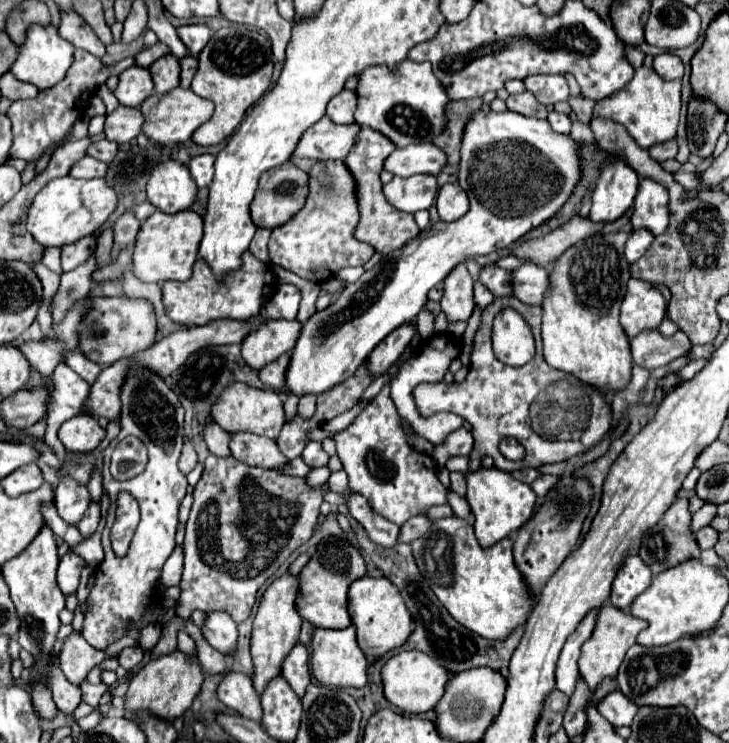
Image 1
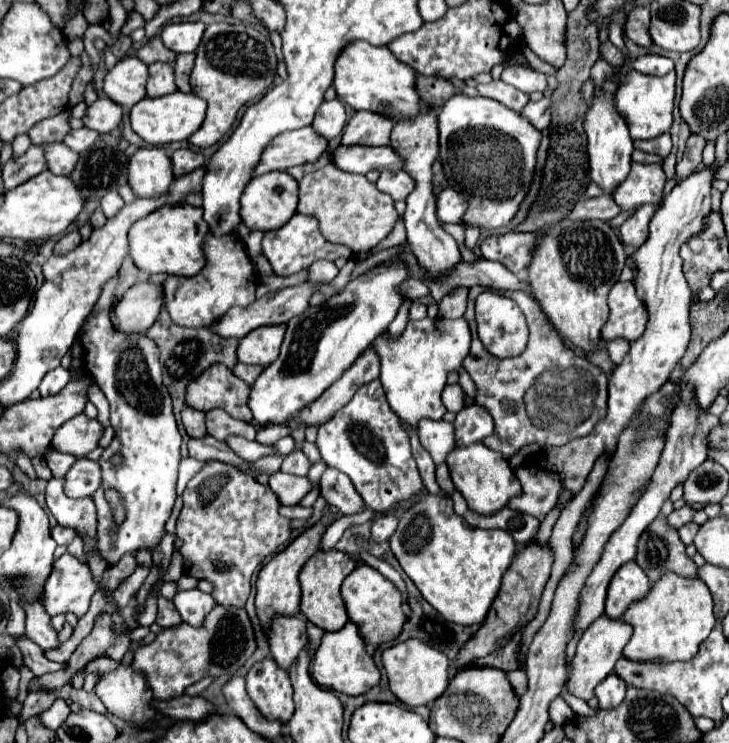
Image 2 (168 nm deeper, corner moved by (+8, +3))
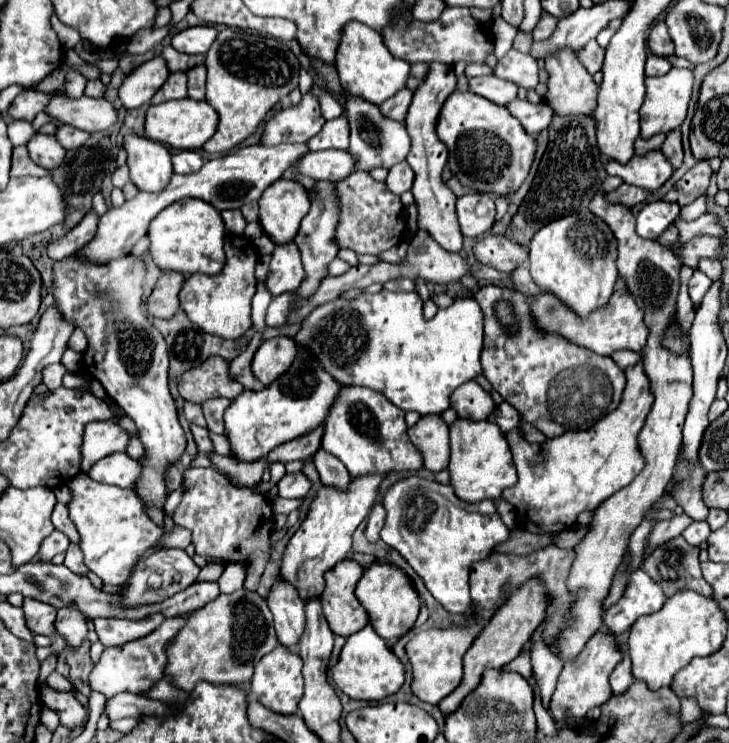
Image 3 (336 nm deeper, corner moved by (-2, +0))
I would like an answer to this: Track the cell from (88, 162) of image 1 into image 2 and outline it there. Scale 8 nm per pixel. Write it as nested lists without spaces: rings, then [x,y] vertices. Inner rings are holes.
[[[52,142],[52,144],[42,144],[42,150],[44,150],[44,158],[50,172],[54,174],[72,172],[78,154],[72,152],[68,146],[64,146],[62,142]]]

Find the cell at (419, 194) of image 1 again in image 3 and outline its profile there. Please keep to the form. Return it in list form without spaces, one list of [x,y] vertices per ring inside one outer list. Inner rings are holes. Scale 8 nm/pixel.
[[[402,161],[402,163],[394,165],[394,167],[390,167],[386,185],[388,185],[388,189],[390,189],[394,195],[400,197],[402,193],[410,191],[412,183],[414,183],[414,173],[410,171],[410,167],[408,167],[406,161]]]

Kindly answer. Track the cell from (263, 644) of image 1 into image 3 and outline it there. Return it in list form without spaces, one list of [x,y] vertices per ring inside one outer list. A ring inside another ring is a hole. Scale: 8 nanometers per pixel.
[[[366,475],[352,479],[350,491],[336,491],[332,487],[324,487],[318,491],[316,499],[310,505],[308,517],[300,525],[300,529],[294,533],[290,543],[286,545],[280,573],[282,579],[286,579],[290,585],[296,587],[298,595],[302,599],[316,599],[324,591],[324,573],[332,569],[338,561],[346,559],[350,547],[352,547],[352,533],[356,527],[366,519],[370,513],[370,507],[376,501],[378,487],[382,483],[380,475]]]

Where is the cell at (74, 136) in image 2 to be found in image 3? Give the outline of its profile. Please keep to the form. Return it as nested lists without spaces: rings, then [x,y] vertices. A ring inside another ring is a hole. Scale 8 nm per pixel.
[[[58,127],[56,139],[66,147],[66,149],[74,149],[74,147],[82,147],[82,143],[86,143],[86,139],[90,139],[90,135],[86,131],[74,129],[74,127]]]

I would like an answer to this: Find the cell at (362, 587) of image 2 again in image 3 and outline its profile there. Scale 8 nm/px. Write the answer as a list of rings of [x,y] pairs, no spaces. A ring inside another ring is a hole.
[[[372,563],[368,569],[364,569],[364,575],[356,585],[356,597],[366,609],[370,625],[382,639],[406,635],[418,617],[420,601],[414,587],[410,585],[410,579],[396,565],[390,563]]]

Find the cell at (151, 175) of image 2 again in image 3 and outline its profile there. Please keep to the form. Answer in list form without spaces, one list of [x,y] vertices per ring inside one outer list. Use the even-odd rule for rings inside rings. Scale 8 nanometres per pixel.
[[[126,135],[124,149],[128,151],[130,179],[140,191],[156,193],[166,189],[174,169],[172,155],[164,145],[148,137]]]

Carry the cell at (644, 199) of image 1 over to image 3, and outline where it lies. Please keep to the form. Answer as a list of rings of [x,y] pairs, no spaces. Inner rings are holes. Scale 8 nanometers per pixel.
[[[650,151],[642,157],[634,155],[632,161],[626,165],[608,161],[606,171],[608,175],[620,177],[624,183],[632,183],[648,191],[658,191],[670,179],[674,167],[668,163],[668,159],[660,151]]]

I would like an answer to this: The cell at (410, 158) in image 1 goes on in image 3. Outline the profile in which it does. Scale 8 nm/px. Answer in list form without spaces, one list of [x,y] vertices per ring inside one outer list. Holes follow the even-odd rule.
[[[326,149],[304,155],[304,159],[300,159],[298,163],[298,169],[300,173],[318,181],[342,181],[350,173],[358,171],[356,165],[358,159],[354,159],[354,155],[350,155],[348,149]]]

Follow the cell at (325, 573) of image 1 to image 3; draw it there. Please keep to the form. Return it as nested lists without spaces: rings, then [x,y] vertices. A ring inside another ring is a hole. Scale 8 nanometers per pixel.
[[[344,559],[326,571],[326,589],[320,595],[324,617],[334,635],[350,637],[368,623],[368,613],[354,595],[364,567],[354,559]],[[360,571],[360,575],[358,575]]]

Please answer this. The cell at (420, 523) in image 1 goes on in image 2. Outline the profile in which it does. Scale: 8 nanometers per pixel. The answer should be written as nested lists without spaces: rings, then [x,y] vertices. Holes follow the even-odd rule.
[[[384,514],[384,516],[378,516],[376,520],[372,520],[372,528],[370,528],[372,540],[386,542],[388,536],[392,536],[392,532],[396,530],[396,520],[398,518],[394,514]]]

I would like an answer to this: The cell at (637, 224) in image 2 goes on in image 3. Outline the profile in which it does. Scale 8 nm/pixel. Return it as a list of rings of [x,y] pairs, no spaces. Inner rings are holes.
[[[666,201],[648,203],[636,217],[636,233],[644,239],[658,239],[658,235],[662,235],[662,231],[672,225],[678,213],[680,213],[678,203]]]

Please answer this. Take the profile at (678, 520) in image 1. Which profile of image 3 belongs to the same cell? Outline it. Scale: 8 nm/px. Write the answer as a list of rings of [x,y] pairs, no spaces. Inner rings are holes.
[[[682,537],[656,547],[642,567],[664,591],[666,597],[680,589],[692,589],[700,595],[712,595],[704,581],[698,561],[698,547],[688,545]]]

